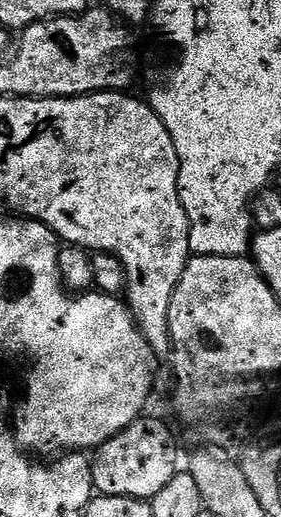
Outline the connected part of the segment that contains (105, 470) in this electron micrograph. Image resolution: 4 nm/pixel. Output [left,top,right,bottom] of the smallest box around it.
[91,415,178,501]

